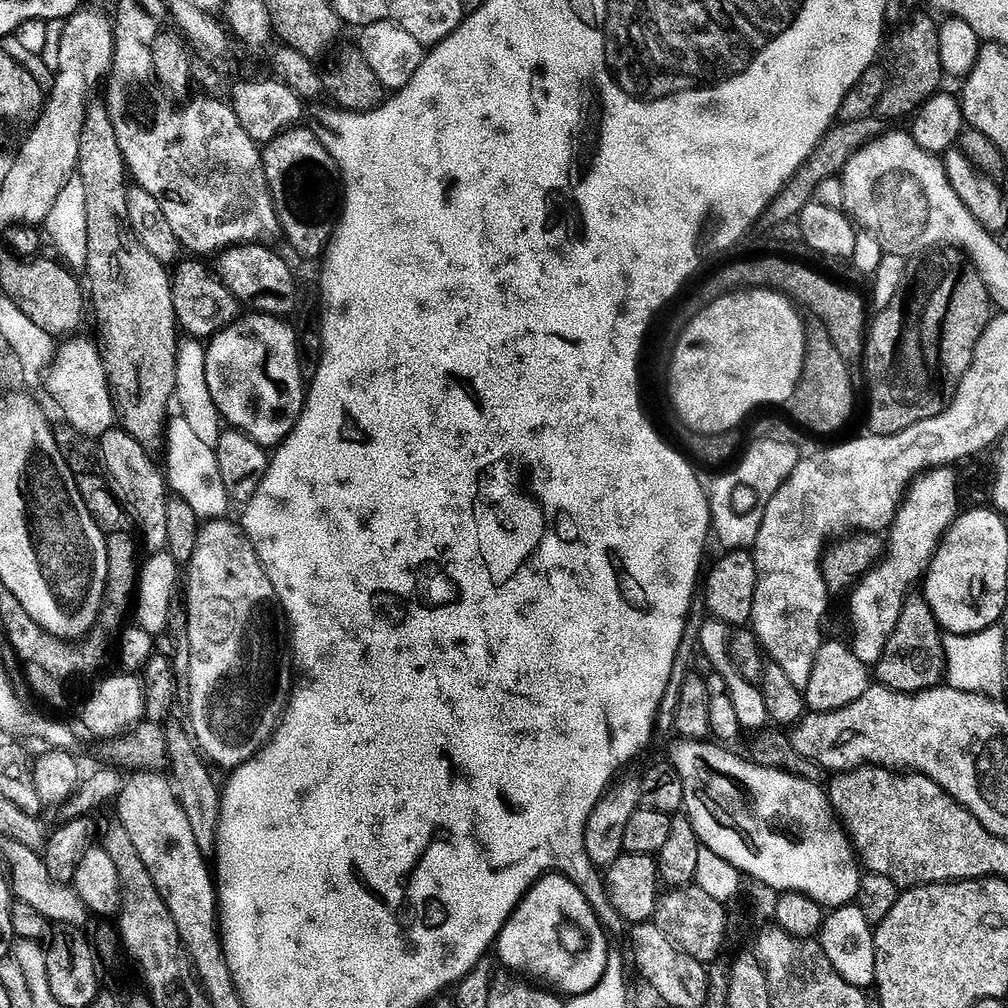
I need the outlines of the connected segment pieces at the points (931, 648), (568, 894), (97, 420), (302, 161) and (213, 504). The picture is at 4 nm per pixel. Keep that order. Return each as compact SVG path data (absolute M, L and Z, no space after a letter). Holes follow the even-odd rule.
M909 595L904 608L901 610L901 617L898 618L898 626L894 626L894 634L890 634L890 642L886 642L886 650L882 658L874 666L874 676L876 676L881 685L895 692L925 692L927 688L941 687L942 681L946 676L945 637L942 635L940 623L934 618L930 610L928 601L923 595Z
M549 874L541 876L524 895L520 905L512 911L500 931L494 948L495 951L500 951L500 960L508 967L505 969L529 981L543 982L555 989L557 993L568 992L569 997L576 997L594 990L607 969L610 949L608 949L608 940L604 937L604 928L600 924L603 924L601 917L597 916L590 902L586 902L586 898L578 890L578 886L574 886L574 882L570 882L563 874Z
M84 338L68 340L55 349L51 365L44 376L44 388L60 407L62 415L76 432L98 438L106 434L117 423L111 392L108 389L108 375L103 368L99 347Z
M285 130L280 132L274 139L265 143L262 148L264 158L264 174L268 183L268 194L271 197L272 205L276 208L275 223L278 228L284 231L284 236L288 239L288 244L300 256L312 260L323 257L327 247L332 243L332 234L336 231L338 223L337 213L332 212L315 212L314 209L320 204L320 196L326 203L337 203L338 197L342 192L342 181L338 175L336 163L333 162L332 156L326 150L326 146L322 146L322 142L310 130L304 132L296 132L297 130ZM297 176L300 180L308 180L308 188L312 192L296 192L291 196L288 193L288 183Z
M184 419L169 423L166 428L166 454L168 450L168 468L166 464L166 479L168 487L188 503L188 508L196 516L203 518L218 518L227 515L230 497L228 487L218 474L216 449L211 443L207 444L202 437L196 436L197 429L187 424Z

